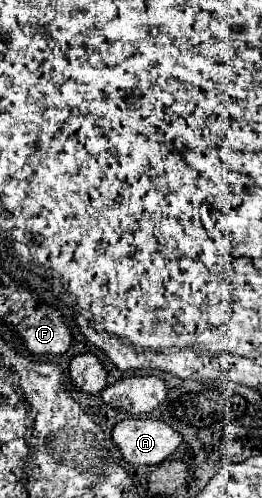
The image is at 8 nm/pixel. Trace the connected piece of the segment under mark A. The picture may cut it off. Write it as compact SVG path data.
M123 419L111 433L123 459L131 465L157 465L181 443L181 435L163 421Z

